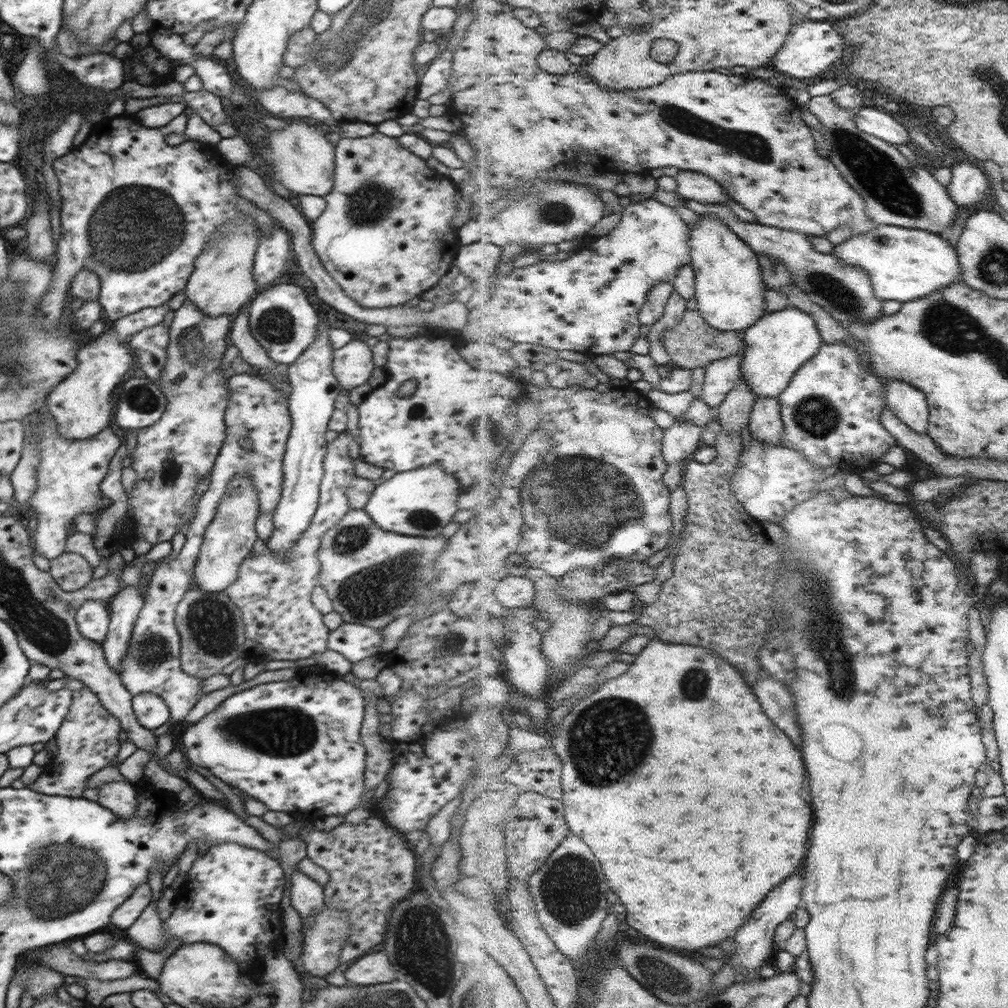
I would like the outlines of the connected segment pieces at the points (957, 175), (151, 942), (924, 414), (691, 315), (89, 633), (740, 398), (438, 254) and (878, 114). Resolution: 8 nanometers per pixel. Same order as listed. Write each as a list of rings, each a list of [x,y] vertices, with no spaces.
[[[960,162],[952,168],[952,179],[945,187],[949,190],[950,196],[956,202],[958,208],[966,210],[986,198],[986,190],[989,181],[976,162]]]
[[[153,898],[134,924],[125,929],[125,934],[142,948],[152,952],[162,952],[166,946],[162,935],[162,922],[163,920],[158,917],[156,899]]]
[[[890,380],[887,388],[888,403],[894,412],[916,432],[926,434],[929,431],[929,401],[925,393],[906,380]]]
[[[699,309],[688,310],[682,318],[682,322],[676,328],[666,332],[664,340],[670,355],[672,355],[672,360],[677,366],[692,370],[708,369],[716,360],[741,354],[745,348],[745,340],[739,331],[714,328],[710,322],[707,322]]]
[[[86,599],[76,611],[76,624],[82,636],[98,642],[104,642],[110,624],[110,612],[106,600]]]
[[[740,380],[740,384],[732,390],[720,409],[720,418],[724,430],[730,434],[742,434],[751,426],[752,416],[760,396],[750,388],[748,380]]]
[[[378,131],[366,136],[366,138],[342,138],[338,142],[335,140],[335,146],[334,186],[332,187],[332,192],[324,196],[325,209],[323,213],[312,221],[311,246],[328,275],[338,283],[342,292],[360,307],[387,308],[404,305],[410,299],[420,297],[424,292],[435,287],[453,265],[457,249],[460,247],[457,240],[457,228],[451,224],[454,209],[456,209],[454,208],[454,195],[458,191],[455,176],[436,173],[426,165],[426,160],[416,156],[410,150],[406,150],[404,146],[400,146],[397,138],[388,137]]]
[[[869,104],[856,115],[856,124],[864,132],[879,136],[892,144],[904,144],[912,142],[909,128],[902,122],[898,122],[892,113],[888,113],[882,107]]]

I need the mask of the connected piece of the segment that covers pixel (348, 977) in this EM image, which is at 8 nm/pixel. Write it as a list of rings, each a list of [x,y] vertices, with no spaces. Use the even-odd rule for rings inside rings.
[[[384,952],[359,957],[352,961],[342,976],[347,983],[360,986],[365,990],[372,990],[376,985],[391,985],[399,978],[398,972],[392,968]]]

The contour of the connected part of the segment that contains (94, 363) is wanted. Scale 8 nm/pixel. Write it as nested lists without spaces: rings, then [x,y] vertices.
[[[168,304],[162,307],[144,308],[128,316],[112,321],[110,330],[98,338],[90,338],[78,351],[76,369],[68,378],[58,383],[47,396],[49,414],[58,424],[58,434],[66,440],[92,438],[108,427],[113,418],[111,394],[117,384],[122,383],[126,372],[132,366],[132,350],[128,346],[130,335],[162,323],[170,310]]]

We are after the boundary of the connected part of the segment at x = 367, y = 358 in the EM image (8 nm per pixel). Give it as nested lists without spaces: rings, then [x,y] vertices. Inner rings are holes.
[[[351,340],[332,353],[331,370],[340,386],[357,390],[368,382],[375,368],[371,346],[360,340]]]

